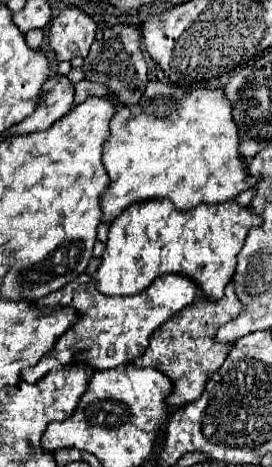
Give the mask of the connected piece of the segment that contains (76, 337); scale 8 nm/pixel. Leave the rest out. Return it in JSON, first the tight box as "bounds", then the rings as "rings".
{"bounds":[21,275,197,383],"rings":[[[163,275],[155,279],[145,291],[137,295],[101,295],[97,289],[77,293],[71,285],[65,285],[59,291],[53,291],[41,299],[37,299],[39,307],[57,307],[69,305],[81,313],[81,321],[75,323],[53,347],[37,367],[29,367],[21,371],[21,379],[27,383],[39,381],[49,371],[55,371],[59,365],[67,363],[87,363],[93,369],[113,369],[133,359],[141,357],[149,345],[149,337],[157,327],[167,323],[173,315],[177,315],[183,307],[191,305],[197,297],[197,283],[189,283],[189,279],[181,279],[181,275]]]}

